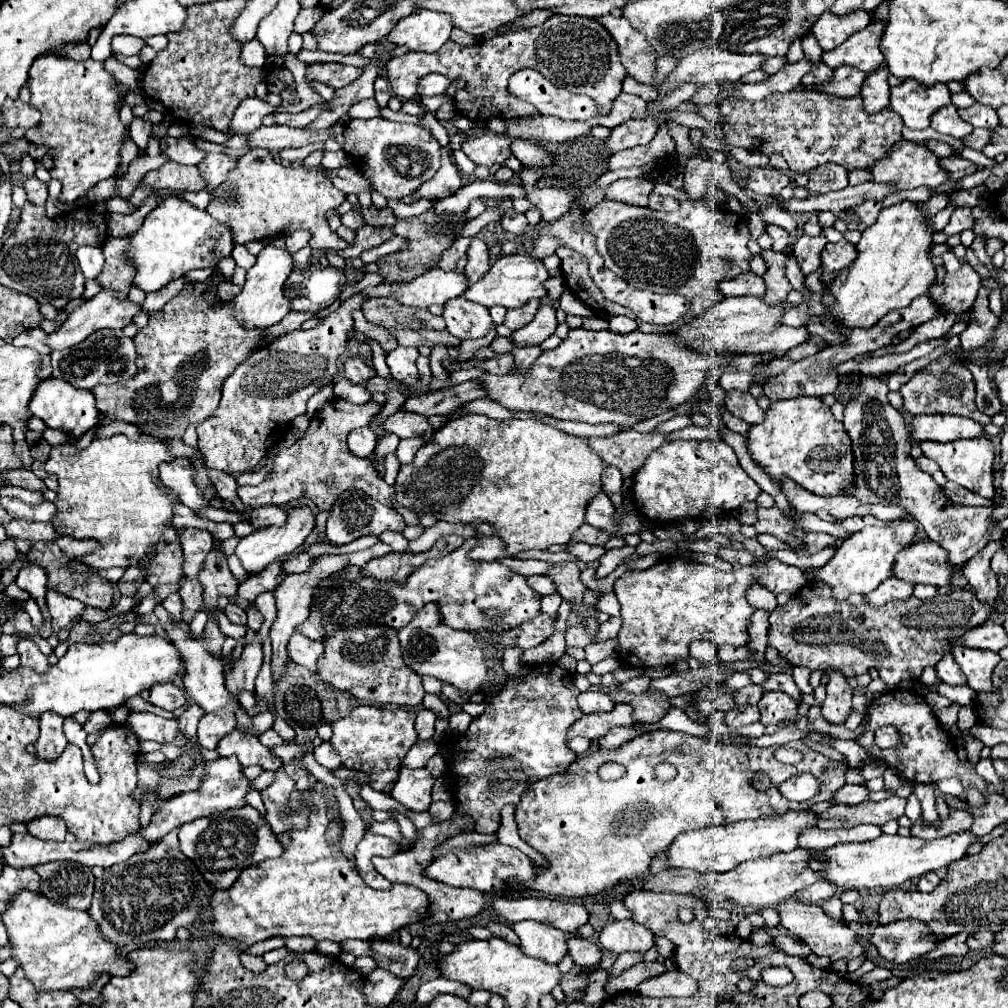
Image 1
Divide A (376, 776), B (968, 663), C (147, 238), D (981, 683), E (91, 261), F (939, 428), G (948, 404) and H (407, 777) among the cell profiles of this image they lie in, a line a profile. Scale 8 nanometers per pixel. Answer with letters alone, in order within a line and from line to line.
A
B D
C
E
F
G
H

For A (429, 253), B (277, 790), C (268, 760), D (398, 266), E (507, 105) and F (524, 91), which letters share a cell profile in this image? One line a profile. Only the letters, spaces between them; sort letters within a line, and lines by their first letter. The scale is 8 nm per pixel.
A D
B
C
E
F

